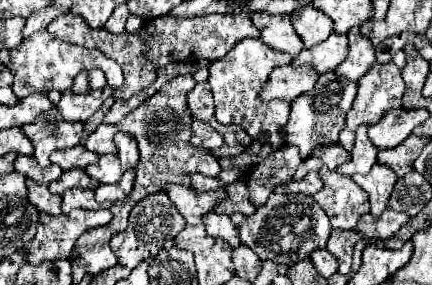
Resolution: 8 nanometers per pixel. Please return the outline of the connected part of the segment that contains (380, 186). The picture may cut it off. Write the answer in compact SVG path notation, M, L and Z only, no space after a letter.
M376 163L368 175L354 175L352 179L368 193L370 213L380 215L388 207L388 199L398 177L394 175L392 169Z

